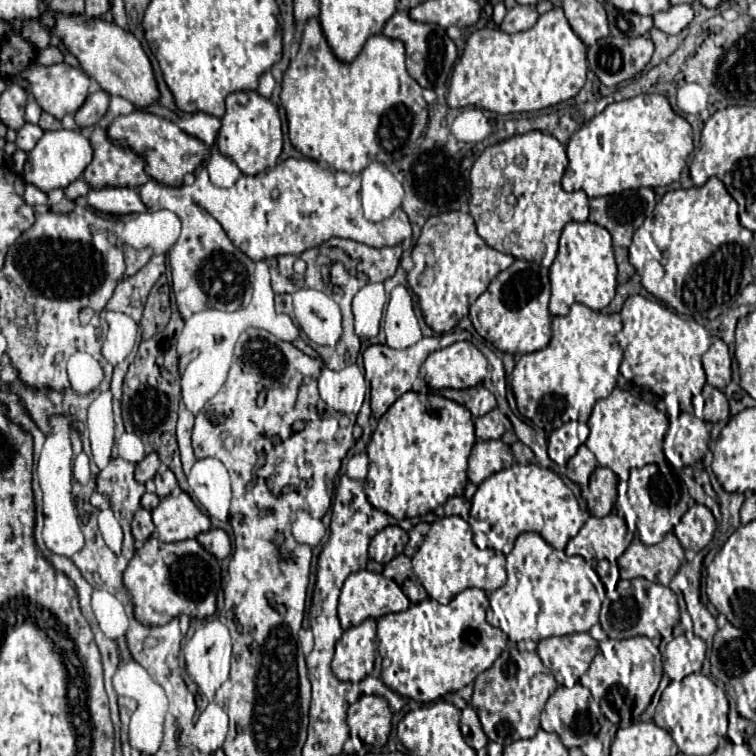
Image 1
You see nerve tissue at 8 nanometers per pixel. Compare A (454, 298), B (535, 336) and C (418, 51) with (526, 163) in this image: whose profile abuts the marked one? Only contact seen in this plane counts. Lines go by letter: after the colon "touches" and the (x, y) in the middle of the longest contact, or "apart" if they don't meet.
A: touches (483, 238)
B: touches (532, 261)
C: apart

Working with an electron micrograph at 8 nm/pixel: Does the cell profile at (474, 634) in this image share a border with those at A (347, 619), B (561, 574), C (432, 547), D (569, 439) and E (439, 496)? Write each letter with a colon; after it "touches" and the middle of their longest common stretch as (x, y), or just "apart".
A: touches (394, 612)
B: touches (496, 627)
C: touches (457, 594)
D: apart
E: apart

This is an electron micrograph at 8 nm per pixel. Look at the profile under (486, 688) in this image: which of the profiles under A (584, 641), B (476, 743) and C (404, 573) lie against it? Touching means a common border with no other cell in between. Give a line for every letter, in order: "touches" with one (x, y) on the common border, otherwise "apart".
A: touches (547, 667)
B: touches (479, 721)
C: apart

